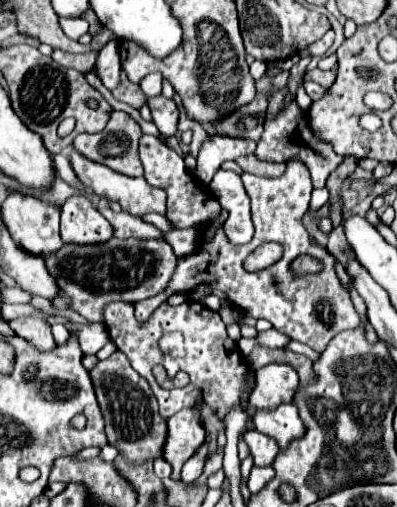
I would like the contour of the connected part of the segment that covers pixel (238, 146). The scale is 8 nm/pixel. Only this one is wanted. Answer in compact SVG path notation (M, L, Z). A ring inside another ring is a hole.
M211 137L199 151L197 157L197 175L203 181L211 181L215 171L221 167L223 161L233 161L241 155L249 155L255 151L255 141L247 139L231 139L231 137Z

